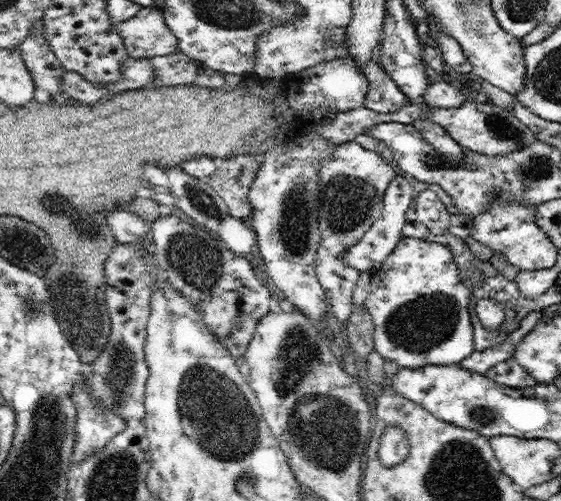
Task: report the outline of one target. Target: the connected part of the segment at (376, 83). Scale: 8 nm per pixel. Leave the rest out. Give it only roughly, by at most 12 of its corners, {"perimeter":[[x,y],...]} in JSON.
{"perimeter":[[377,54],[363,68],[369,83],[364,107],[401,110],[406,95],[380,66]]}

